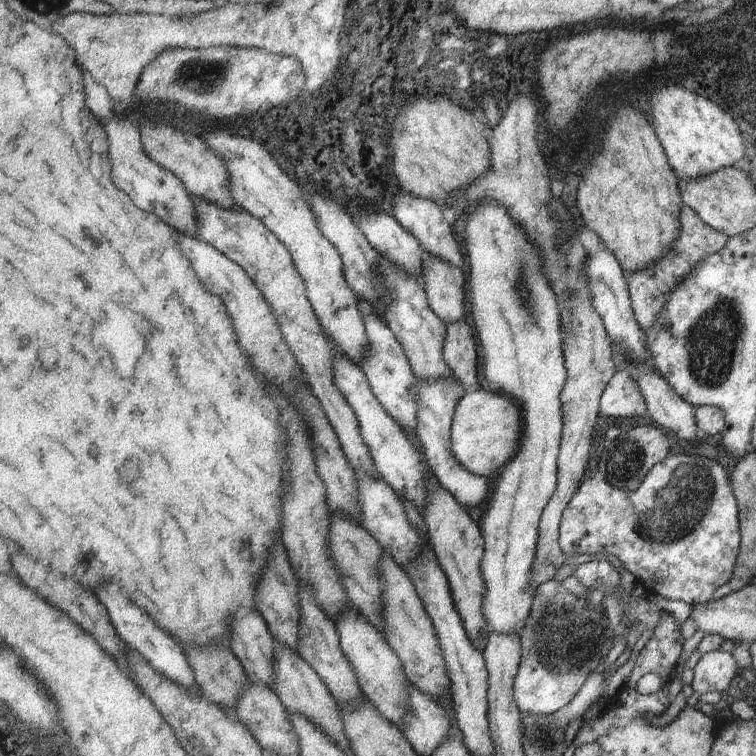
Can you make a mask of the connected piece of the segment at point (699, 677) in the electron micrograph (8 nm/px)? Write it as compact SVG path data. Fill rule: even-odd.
M719 648L702 654L692 670L690 686L693 691L703 694L727 690L731 678L737 672L737 666L729 653L725 654Z

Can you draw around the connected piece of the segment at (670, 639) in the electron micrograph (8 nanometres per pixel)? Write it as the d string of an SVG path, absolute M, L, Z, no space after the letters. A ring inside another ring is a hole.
M652 634L635 658L634 668L627 681L627 698L671 698L667 692L675 667L682 658L686 639L683 634ZM649 673L667 679L665 689L644 695L637 688L639 679Z

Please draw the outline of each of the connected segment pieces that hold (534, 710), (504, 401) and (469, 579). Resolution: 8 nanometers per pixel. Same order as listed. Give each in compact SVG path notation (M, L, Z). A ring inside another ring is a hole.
M570 575L563 580L550 580L537 590L533 613L522 630L522 662L514 680L514 697L523 713L554 715L567 706L580 693L587 679L602 668L607 654L615 648L623 614L615 597L606 598L599 587L586 587L580 578Z
M481 387L467 390L461 398L452 422L452 449L458 461L473 474L495 477L521 448L523 414L518 402L513 401L499 391L489 392Z
M428 466L428 504L423 518L427 521L428 538L445 576L450 582L455 606L462 616L472 645L482 653L486 647L491 628L484 613L484 600L487 592L486 578L482 571L482 558L485 552L485 538L480 524L474 520L474 513L467 510L446 488Z

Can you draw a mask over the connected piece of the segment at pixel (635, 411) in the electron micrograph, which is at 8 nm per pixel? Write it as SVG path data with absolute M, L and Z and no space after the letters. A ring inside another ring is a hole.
M620 370L611 379L600 401L600 412L611 418L639 418L650 416L648 402L639 383L629 373Z

